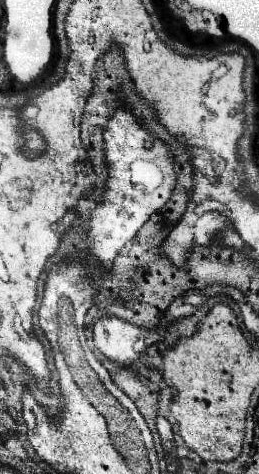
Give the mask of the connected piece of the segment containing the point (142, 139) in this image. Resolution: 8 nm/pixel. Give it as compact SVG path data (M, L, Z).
M120 108L110 124L106 126L106 162L110 166L108 190L102 196L102 204L90 214L90 252L106 268L112 266L112 260L118 256L120 248L134 238L138 228L150 218L152 212L160 210L172 194L176 172L172 170L172 156L168 148L156 138L150 136L152 146L148 148L148 132Z

